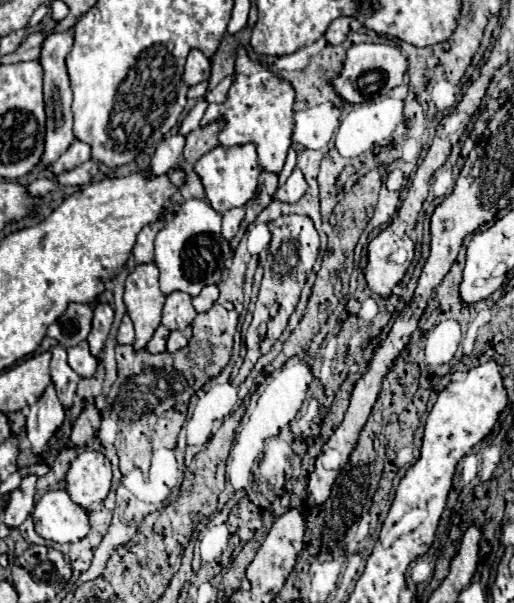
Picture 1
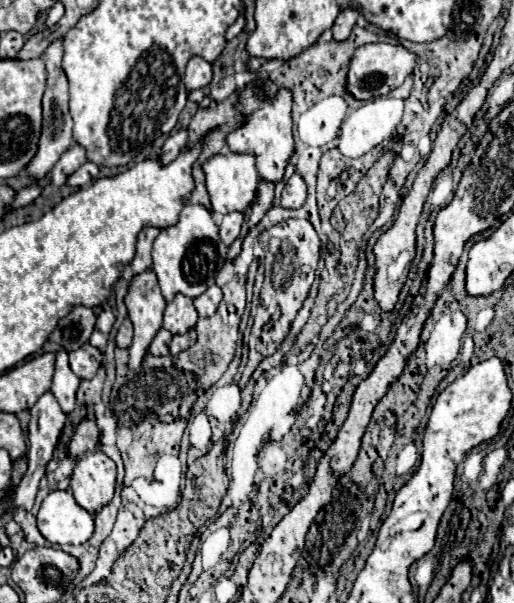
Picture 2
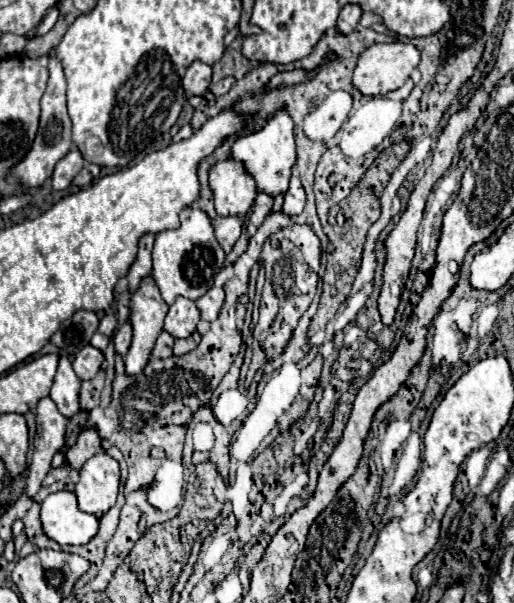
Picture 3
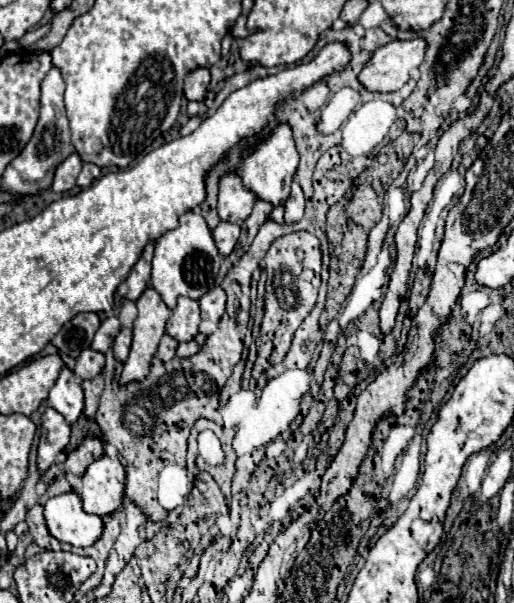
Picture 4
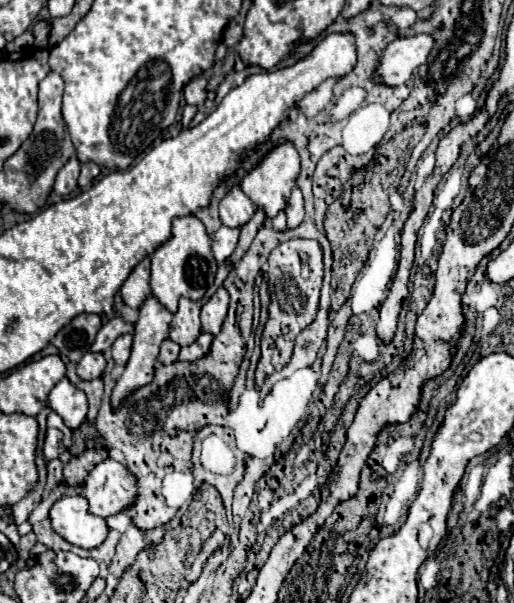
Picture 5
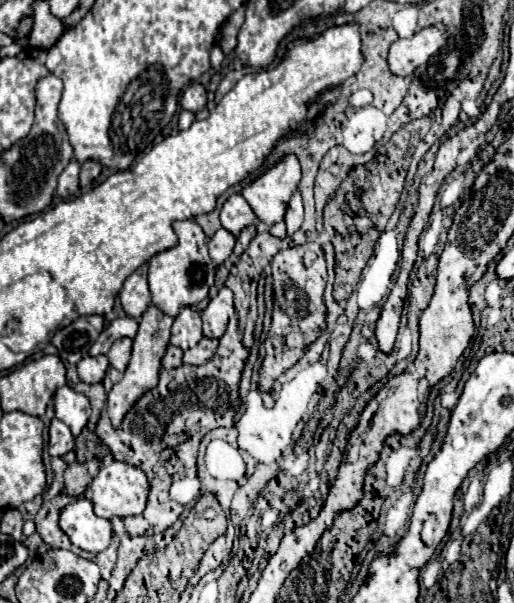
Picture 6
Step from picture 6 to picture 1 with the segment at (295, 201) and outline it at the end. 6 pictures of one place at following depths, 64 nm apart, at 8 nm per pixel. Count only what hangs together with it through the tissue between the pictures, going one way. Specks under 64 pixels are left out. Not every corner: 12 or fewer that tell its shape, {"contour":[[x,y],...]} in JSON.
{"contour":[[294,168],[276,190],[282,202],[296,202],[306,192],[304,174]]}

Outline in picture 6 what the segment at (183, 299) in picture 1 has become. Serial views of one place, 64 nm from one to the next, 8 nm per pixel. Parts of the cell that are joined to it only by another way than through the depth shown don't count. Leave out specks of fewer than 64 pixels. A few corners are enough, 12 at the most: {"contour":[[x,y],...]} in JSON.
{"contour":[[184,306],[170,344],[186,350],[200,342],[200,312]]}

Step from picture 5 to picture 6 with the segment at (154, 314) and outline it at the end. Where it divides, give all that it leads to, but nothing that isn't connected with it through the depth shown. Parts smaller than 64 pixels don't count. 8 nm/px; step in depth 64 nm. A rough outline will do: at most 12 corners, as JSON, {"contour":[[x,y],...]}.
{"contour":[[150,304],[140,316],[124,378],[108,394],[118,426],[158,384],[172,318]]}

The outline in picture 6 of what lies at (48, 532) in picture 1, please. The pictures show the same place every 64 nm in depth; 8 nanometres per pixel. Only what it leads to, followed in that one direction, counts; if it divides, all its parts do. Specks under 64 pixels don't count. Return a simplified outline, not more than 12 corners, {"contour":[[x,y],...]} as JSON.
{"contour":[[76,498],[60,510],[58,524],[74,546],[102,552],[110,522]]}

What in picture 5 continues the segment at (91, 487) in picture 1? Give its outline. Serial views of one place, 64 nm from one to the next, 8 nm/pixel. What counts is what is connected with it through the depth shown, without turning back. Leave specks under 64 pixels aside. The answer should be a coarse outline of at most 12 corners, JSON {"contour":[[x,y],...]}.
{"contour":[[112,458],[82,484],[88,510],[102,518],[136,500],[134,476]]}

